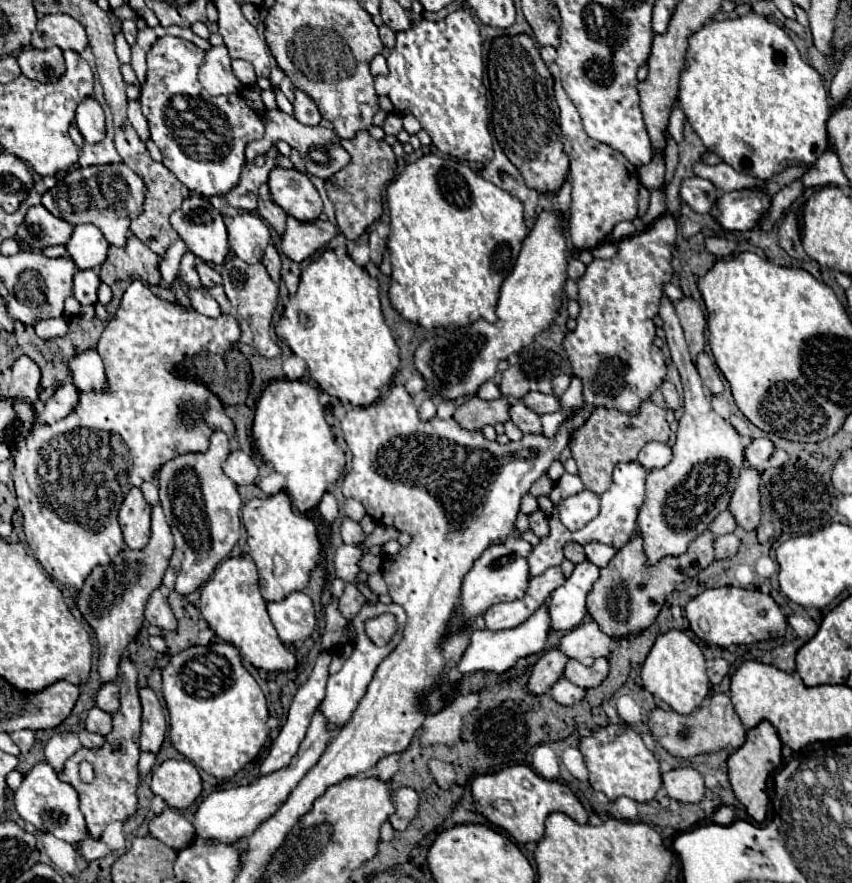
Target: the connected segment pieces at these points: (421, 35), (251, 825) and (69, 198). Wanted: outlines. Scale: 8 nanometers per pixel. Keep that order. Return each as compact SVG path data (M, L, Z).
M467 11L449 13L443 21L419 21L411 25L409 31L397 33L397 43L387 57L389 75L379 75L374 87L377 95L387 96L393 101L397 115L413 115L421 123L421 127L433 139L433 145L447 155L453 155L463 161L487 163L493 155L493 143L489 133L489 106L487 90L483 87L485 69L482 56L482 37L479 25Z
M317 711L307 729L307 737L303 739L303 743L299 747L299 753L291 759L291 763L287 767L283 767L271 775L265 775L261 779L255 779L251 785L215 791L207 799L203 799L203 803L199 803L199 807L193 815L193 827L195 827L197 837L207 843L239 843L239 841L247 839L265 819L275 815L275 811L283 805L283 801L289 797L289 793L305 777L305 773L319 761L329 739L331 739L331 731L327 729L323 715Z
M125 163L115 165L101 165L101 167L85 167L67 173L53 189L43 195L43 207L53 215L59 215L71 225L91 223L97 225L105 239L111 245L123 247L129 235L129 223L143 211L145 201L145 187L143 179L135 175Z

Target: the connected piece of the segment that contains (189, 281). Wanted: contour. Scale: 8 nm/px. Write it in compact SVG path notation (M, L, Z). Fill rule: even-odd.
M187 251L187 253L183 255L183 259L181 259L179 277L183 279L183 283L185 283L189 289L199 289L199 287L201 287L201 281L199 281L197 269L195 269L195 255L189 253L189 251Z

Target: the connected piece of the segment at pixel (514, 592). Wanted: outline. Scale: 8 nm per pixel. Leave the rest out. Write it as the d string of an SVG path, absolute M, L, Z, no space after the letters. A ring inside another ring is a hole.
M509 535L501 543L495 543L483 551L483 555L475 561L473 569L465 575L461 587L461 607L451 621L453 629L459 629L467 623L473 623L475 615L483 615L491 605L521 599L527 583L529 583L529 567L527 555L531 555L531 543L525 541L521 535Z

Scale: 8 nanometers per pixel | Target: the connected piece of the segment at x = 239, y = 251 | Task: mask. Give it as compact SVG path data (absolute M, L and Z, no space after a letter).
M241 213L233 217L227 225L229 245L239 259L245 263L259 263L269 245L269 229L261 217L251 213Z

